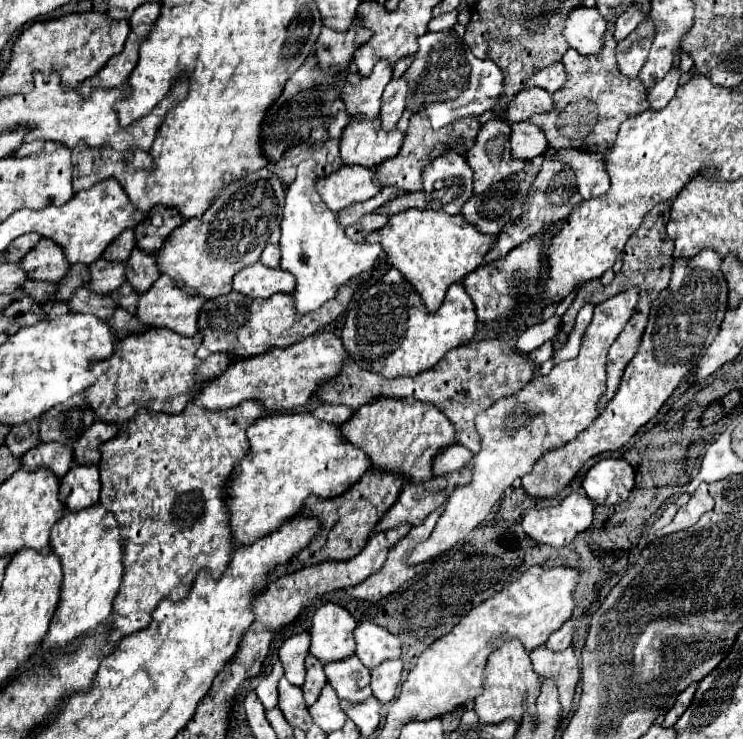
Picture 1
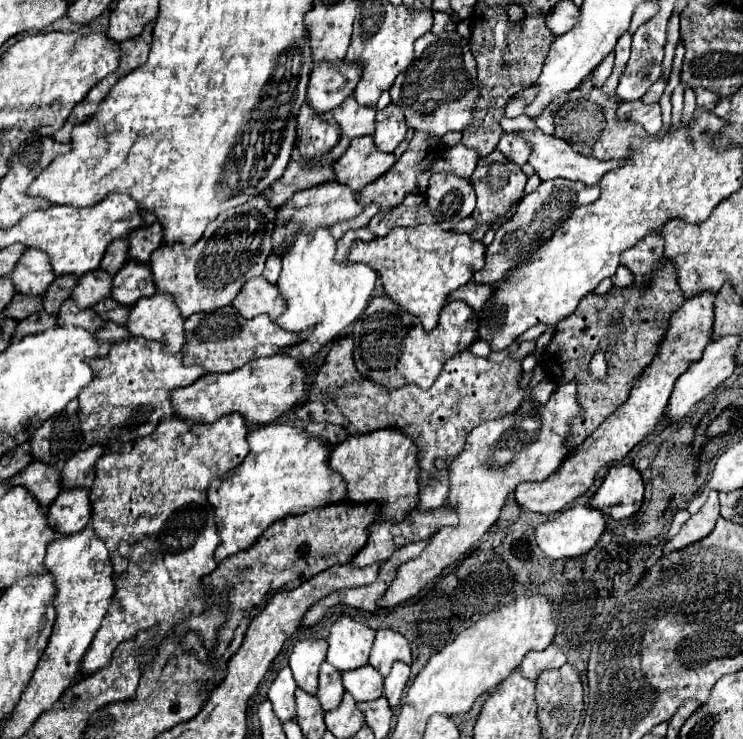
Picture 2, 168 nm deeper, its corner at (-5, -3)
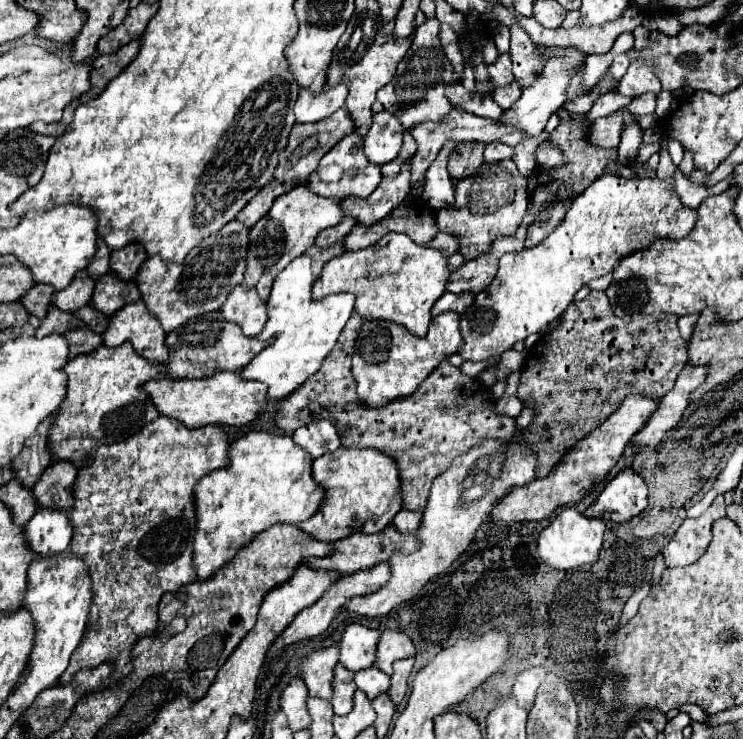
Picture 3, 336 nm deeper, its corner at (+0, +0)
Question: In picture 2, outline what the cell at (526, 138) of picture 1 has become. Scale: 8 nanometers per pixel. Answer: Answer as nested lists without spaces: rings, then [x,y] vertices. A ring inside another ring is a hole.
[[[505,132],[497,144],[497,148],[507,156],[507,160],[515,162],[517,166],[527,164],[531,156],[531,146],[523,140],[519,132]]]

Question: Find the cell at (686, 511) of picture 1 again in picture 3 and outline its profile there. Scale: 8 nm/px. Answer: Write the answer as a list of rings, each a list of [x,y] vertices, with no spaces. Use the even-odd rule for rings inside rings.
[[[716,497],[714,503],[698,519],[686,519],[672,541],[664,547],[662,555],[668,567],[692,565],[706,553],[712,541],[712,525],[726,515],[724,497]]]

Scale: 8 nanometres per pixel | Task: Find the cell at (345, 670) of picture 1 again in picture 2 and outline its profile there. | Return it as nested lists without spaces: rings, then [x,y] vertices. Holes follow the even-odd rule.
[[[369,664],[341,672],[345,690],[355,698],[355,702],[371,702],[383,694],[383,676]]]

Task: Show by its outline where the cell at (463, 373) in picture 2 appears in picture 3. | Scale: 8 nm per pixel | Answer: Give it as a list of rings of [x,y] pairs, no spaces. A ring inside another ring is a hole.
[[[354,311],[320,371],[310,377],[302,389],[296,389],[286,401],[282,401],[274,421],[282,433],[292,435],[298,427],[310,423],[312,419],[330,419],[344,447],[378,449],[388,457],[394,457],[402,481],[402,509],[420,513],[426,505],[432,481],[444,473],[460,453],[478,445],[482,437],[500,439],[508,445],[516,431],[514,419],[496,415],[490,389],[464,375],[458,367],[450,365],[448,359],[442,361],[442,365],[438,365],[438,369],[422,385],[418,385],[418,393],[414,393],[414,397],[392,401],[380,409],[362,407],[356,401],[354,377],[350,373],[350,357],[354,353],[354,341],[360,327],[362,317]]]

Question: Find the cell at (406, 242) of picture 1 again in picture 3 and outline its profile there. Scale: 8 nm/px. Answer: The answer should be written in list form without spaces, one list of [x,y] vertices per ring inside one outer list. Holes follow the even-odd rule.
[[[388,233],[378,245],[354,253],[342,253],[328,261],[320,279],[314,283],[314,297],[332,293],[354,293],[356,313],[366,321],[394,321],[404,325],[412,335],[426,335],[432,319],[430,309],[446,291],[450,271],[446,257],[424,245],[416,245],[408,235]]]

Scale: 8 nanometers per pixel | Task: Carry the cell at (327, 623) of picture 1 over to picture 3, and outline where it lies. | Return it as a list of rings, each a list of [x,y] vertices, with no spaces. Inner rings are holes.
[[[358,623],[348,625],[340,641],[340,663],[354,673],[372,667],[376,661],[378,637],[378,629],[368,629]]]

